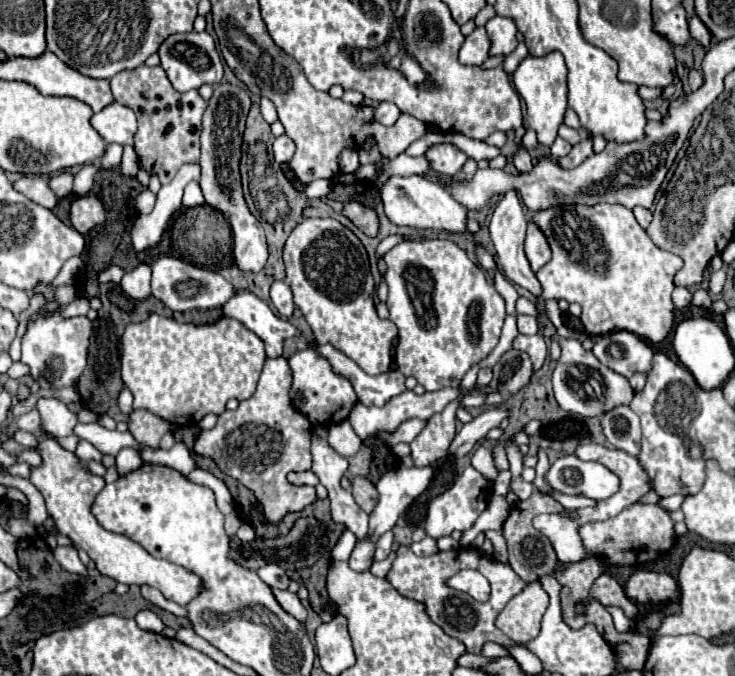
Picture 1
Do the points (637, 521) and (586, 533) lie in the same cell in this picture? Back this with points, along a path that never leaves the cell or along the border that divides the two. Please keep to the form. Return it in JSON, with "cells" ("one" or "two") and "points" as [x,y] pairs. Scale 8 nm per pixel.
{"cells":"one","points":[[617,535]]}

